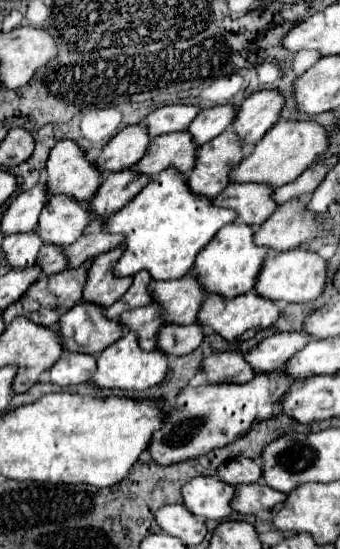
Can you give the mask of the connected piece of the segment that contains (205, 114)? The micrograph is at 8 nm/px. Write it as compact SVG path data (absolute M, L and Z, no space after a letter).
M212 106L202 110L192 122L190 122L190 136L196 146L202 146L210 140L214 140L218 134L222 134L234 120L236 108L234 106Z

